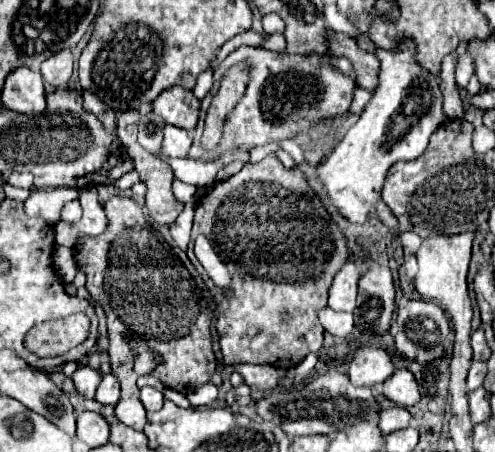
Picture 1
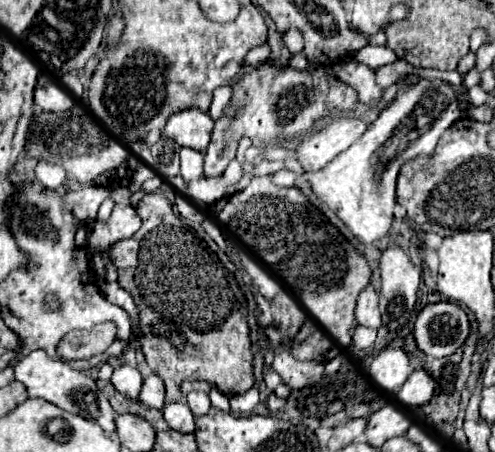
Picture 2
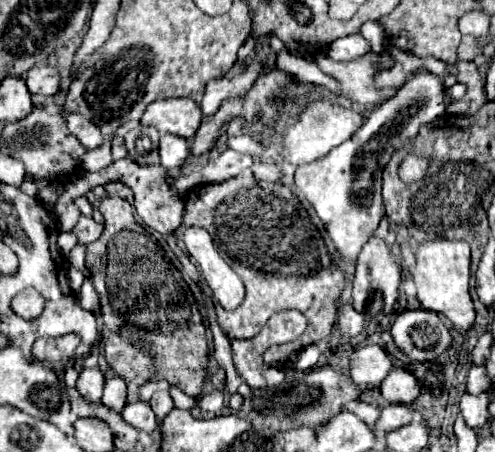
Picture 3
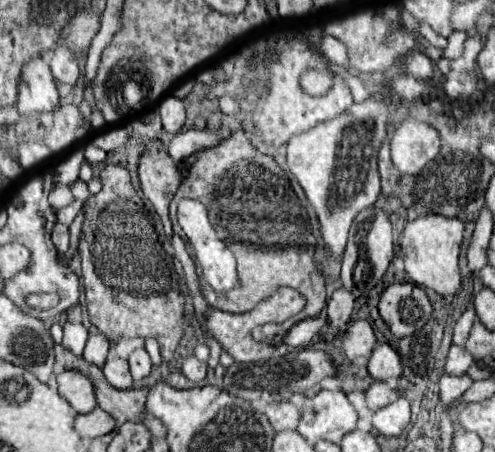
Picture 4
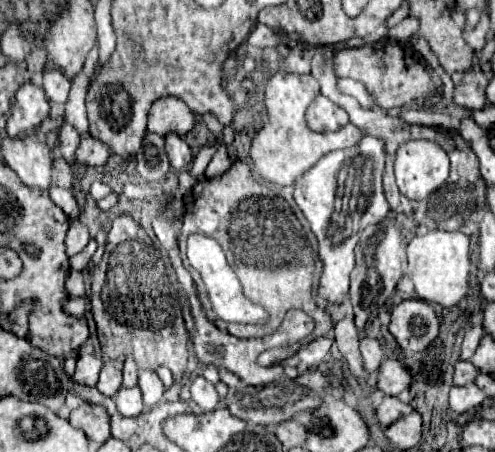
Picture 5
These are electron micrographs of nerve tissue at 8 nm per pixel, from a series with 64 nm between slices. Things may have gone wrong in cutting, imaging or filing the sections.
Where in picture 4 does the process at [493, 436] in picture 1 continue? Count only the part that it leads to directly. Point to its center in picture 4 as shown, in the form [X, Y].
[467, 446]

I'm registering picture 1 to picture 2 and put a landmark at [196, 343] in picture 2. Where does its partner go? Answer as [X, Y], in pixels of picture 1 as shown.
[155, 348]

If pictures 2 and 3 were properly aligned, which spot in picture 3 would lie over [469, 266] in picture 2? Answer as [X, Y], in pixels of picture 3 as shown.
[447, 277]

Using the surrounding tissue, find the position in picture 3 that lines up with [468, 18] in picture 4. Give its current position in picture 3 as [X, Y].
[480, 46]

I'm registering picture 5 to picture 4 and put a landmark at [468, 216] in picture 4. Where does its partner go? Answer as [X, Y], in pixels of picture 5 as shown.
[475, 232]

